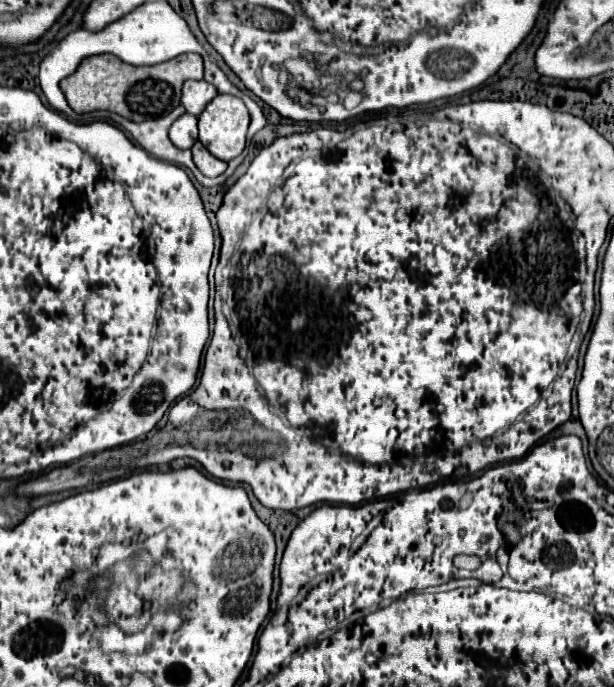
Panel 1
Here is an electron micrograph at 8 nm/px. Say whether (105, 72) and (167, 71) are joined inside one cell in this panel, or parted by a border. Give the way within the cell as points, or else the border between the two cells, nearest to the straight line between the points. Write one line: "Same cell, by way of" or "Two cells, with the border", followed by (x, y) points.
Same cell, by way of (137, 75)

